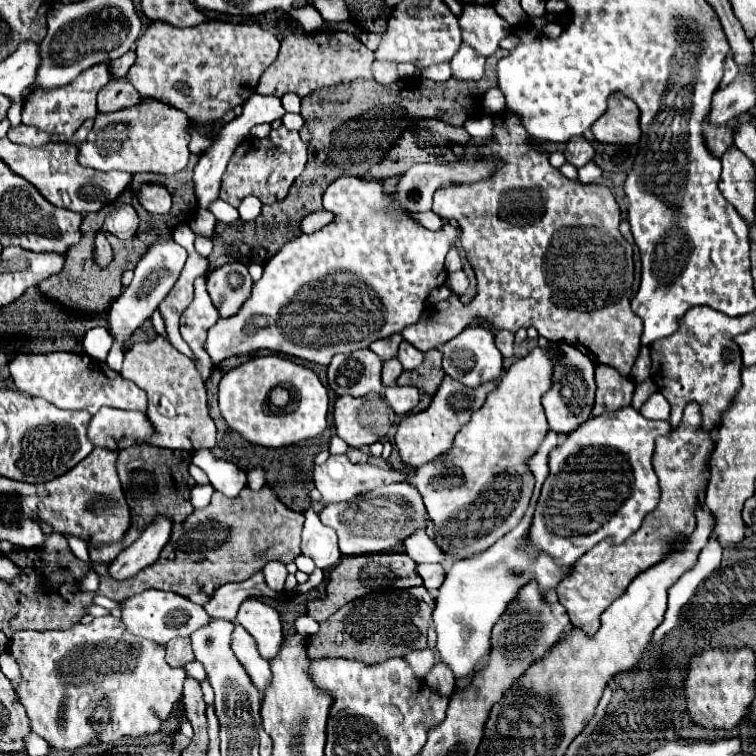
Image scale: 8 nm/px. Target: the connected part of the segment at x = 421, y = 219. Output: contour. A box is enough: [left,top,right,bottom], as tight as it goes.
[409,210,444,231]

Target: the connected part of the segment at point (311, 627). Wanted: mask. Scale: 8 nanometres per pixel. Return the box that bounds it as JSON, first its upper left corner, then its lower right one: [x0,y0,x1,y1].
[296,615,320,637]

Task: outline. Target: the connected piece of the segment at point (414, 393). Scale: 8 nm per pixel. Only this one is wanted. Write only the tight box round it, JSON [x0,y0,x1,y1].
[384,385,420,415]

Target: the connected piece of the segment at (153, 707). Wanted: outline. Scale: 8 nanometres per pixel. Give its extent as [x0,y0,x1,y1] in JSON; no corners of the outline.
[10,617,186,749]

